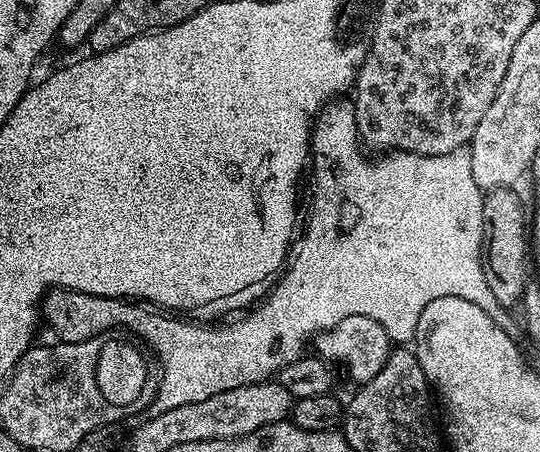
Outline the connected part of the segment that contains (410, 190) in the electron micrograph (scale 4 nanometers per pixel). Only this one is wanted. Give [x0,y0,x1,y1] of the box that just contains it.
[43,99,513,405]

